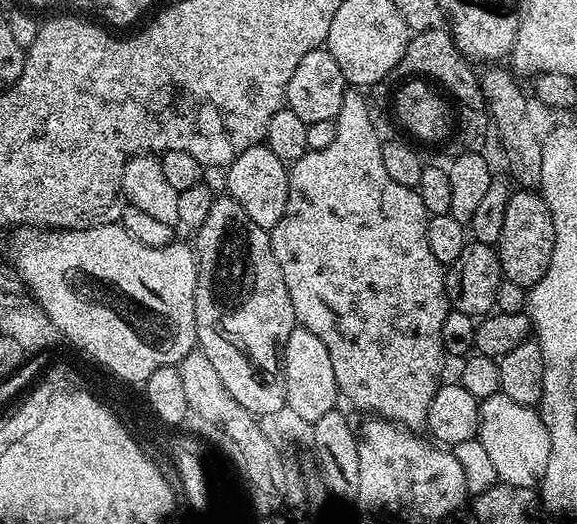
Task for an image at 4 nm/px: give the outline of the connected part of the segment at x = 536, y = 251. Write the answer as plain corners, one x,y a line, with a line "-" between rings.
514,191
504,211
504,228
496,246
500,267
505,280
516,283
521,289
530,290
544,279
544,271
552,263
552,251
556,243
556,227
552,223
552,211
538,191

